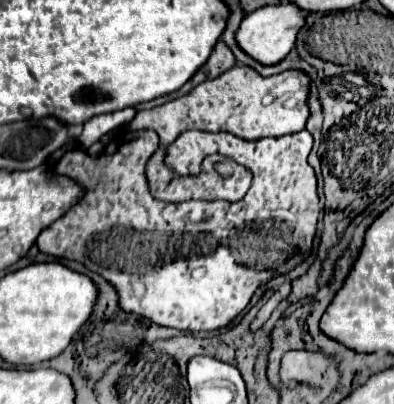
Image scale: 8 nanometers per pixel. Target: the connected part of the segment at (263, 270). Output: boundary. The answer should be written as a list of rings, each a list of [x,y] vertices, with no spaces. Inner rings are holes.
[[[120,130],[114,136],[112,144],[108,144],[98,158],[90,158],[84,150],[68,150],[54,164],[54,172],[78,180],[88,188],[88,194],[84,196],[84,200],[80,200],[80,204],[76,204],[76,208],[68,210],[60,220],[44,228],[36,244],[46,254],[52,254],[56,258],[78,260],[88,270],[108,278],[118,288],[120,304],[128,312],[146,316],[156,324],[186,330],[186,332],[218,330],[222,326],[228,326],[248,306],[250,298],[262,284],[266,284],[274,276],[286,274],[288,268],[296,268],[296,264],[300,264],[310,254],[312,240],[316,236],[320,222],[318,180],[314,168],[308,164],[308,154],[312,152],[314,138],[308,130],[278,136],[278,138],[274,136],[260,138],[260,140],[244,140],[230,132],[216,132],[216,134],[200,132],[200,130],[182,132],[178,140],[168,146],[168,154],[166,154],[168,166],[172,166],[178,174],[182,176],[198,174],[202,160],[208,154],[228,154],[238,164],[246,168],[254,168],[254,182],[250,190],[242,200],[234,204],[224,200],[216,200],[216,202],[190,200],[190,202],[172,204],[152,198],[148,192],[144,166],[156,146],[158,146],[158,134],[154,130],[134,130],[134,132]],[[190,206],[200,210],[228,210],[230,206],[248,206],[248,210],[260,210],[260,212],[254,212],[254,216],[250,218],[246,216],[248,210],[240,210],[244,214],[240,224],[232,228],[226,226],[220,234],[216,234],[216,228],[208,230],[206,224],[196,222],[196,214],[194,216],[190,214]],[[274,210],[288,210],[288,220],[274,218]],[[144,230],[152,232],[154,236],[144,238]],[[132,248],[142,248],[142,252],[152,252],[152,254],[132,254]]]

